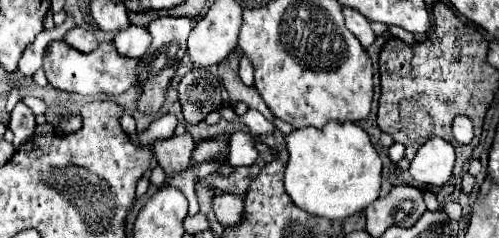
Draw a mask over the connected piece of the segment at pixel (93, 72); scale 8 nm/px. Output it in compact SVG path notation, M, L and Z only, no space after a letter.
M54 40L48 44L44 52L44 72L54 88L84 96L94 96L94 94L120 96L130 88L142 86L142 82L138 80L138 60L122 58L118 50L114 50L114 42L102 42L94 52L84 54L80 50L74 50L64 40Z

